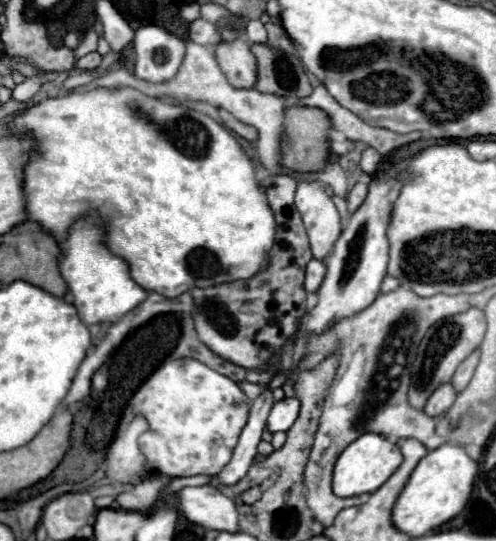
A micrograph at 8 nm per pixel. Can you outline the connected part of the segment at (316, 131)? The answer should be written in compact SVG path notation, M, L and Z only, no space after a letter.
M288 107L284 127L286 127L286 137L290 137L290 145L284 147L282 165L300 173L324 169L328 161L328 147L330 147L330 141L328 141L330 123L332 119L318 107Z

